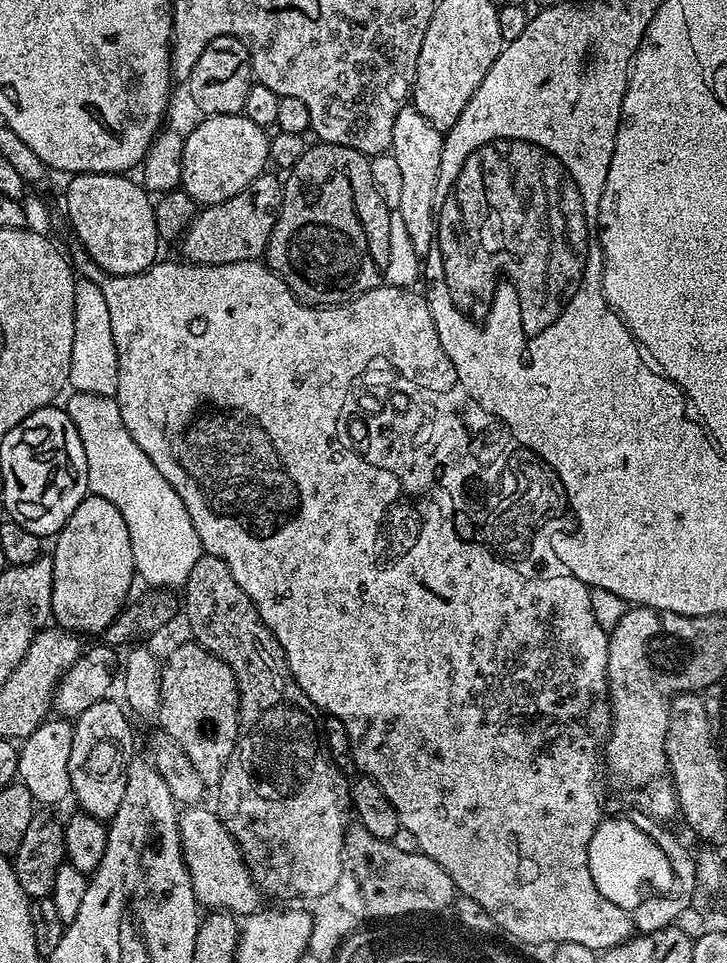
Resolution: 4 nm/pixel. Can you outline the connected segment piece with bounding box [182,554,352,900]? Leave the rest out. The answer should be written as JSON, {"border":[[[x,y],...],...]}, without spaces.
{"border":[[[201,554],[198,562],[194,562],[194,570],[190,570],[190,578],[186,578],[182,589],[184,595],[184,616],[188,619],[188,628],[192,631],[191,639],[197,644],[201,644],[210,654],[222,658],[226,666],[236,679],[236,689],[240,692],[240,733],[236,736],[236,751],[232,753],[232,759],[226,762],[224,772],[220,776],[218,791],[220,791],[220,808],[218,815],[226,830],[234,838],[234,842],[240,848],[244,856],[246,866],[250,870],[252,880],[265,897],[281,896],[284,900],[292,900],[295,896],[301,896],[304,900],[316,900],[319,896],[335,893],[338,886],[338,878],[342,874],[342,854],[344,853],[344,839],[350,827],[350,809],[352,806],[352,793],[350,791],[350,780],[342,774],[342,770],[332,761],[332,755],[328,753],[328,747],[324,744],[321,725],[318,723],[318,709],[310,702],[310,698],[298,686],[294,674],[284,657],[284,648],[274,638],[274,634],[262,622],[254,602],[234,582],[234,574],[230,574],[230,566],[217,556]]]}

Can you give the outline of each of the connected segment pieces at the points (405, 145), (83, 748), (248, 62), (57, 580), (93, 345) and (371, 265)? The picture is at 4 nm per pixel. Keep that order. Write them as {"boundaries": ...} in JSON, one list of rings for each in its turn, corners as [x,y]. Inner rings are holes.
{"boundaries":[[[[411,106],[398,110],[398,118],[394,118],[394,134],[390,156],[396,159],[396,172],[400,175],[400,197],[394,205],[395,211],[402,214],[402,222],[406,222],[406,231],[410,234],[410,243],[414,246],[414,254],[427,257],[436,242],[436,187],[442,162],[445,133],[434,130],[422,114]]],[[[112,698],[94,702],[90,710],[75,717],[72,726],[72,745],[70,746],[70,796],[77,800],[79,811],[105,822],[122,806],[122,794],[128,777],[127,767],[134,759],[132,753],[132,724],[123,703],[115,704]],[[88,764],[112,764],[112,768],[84,768]]],[[[219,36],[204,47],[198,62],[194,62],[194,70],[186,81],[186,88],[193,106],[200,114],[235,116],[243,113],[246,90],[250,90],[253,82],[252,59],[248,47],[236,36]]],[[[91,494],[78,502],[78,510],[70,514],[70,518],[62,526],[62,530],[54,537],[56,545],[50,549],[54,574],[52,575],[52,620],[69,632],[103,633],[110,627],[118,615],[129,603],[128,591],[132,588],[132,580],[137,579],[134,566],[134,550],[130,546],[130,530],[126,530],[126,518],[118,511],[114,502],[106,502],[106,498],[98,498]]],[[[79,279],[74,290],[74,345],[71,350],[68,384],[73,391],[115,395],[117,390],[117,350],[114,348],[103,287],[94,280]]],[[[323,142],[313,143],[313,148],[308,148],[300,157],[296,160],[296,165],[288,172],[288,177],[283,177],[282,183],[284,185],[284,193],[282,194],[282,202],[280,203],[280,215],[277,216],[274,222],[274,230],[270,234],[270,242],[266,249],[266,263],[273,272],[284,279],[286,286],[290,291],[295,294],[298,299],[304,301],[305,304],[311,304],[313,306],[335,306],[338,304],[347,304],[356,296],[360,296],[363,292],[369,292],[375,288],[381,287],[382,284],[382,272],[378,267],[378,260],[374,252],[364,252],[364,247],[370,243],[370,237],[364,233],[364,223],[362,216],[352,216],[352,212],[355,210],[355,206],[352,205],[352,196],[348,196],[348,180],[344,180],[344,164],[347,164],[349,160],[354,158],[356,153],[349,148],[343,148],[337,144],[326,144]]]]}

